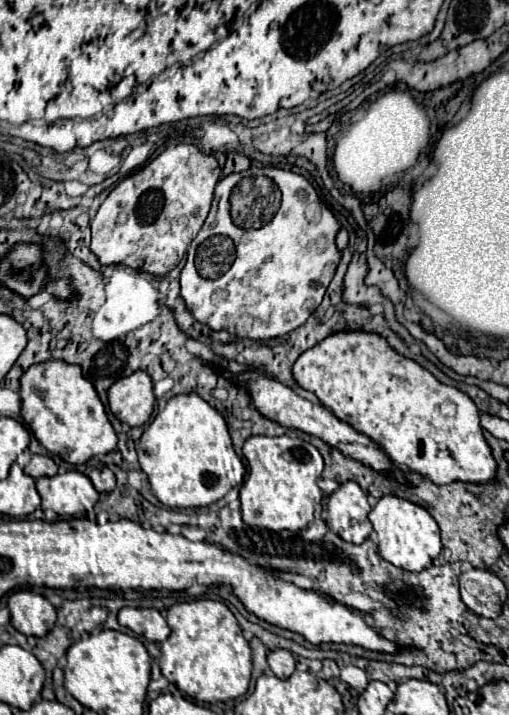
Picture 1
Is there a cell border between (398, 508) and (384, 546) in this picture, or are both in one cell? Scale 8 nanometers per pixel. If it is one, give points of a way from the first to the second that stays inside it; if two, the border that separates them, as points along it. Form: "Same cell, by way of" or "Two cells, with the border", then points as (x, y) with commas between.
Same cell, by way of (390, 529)

